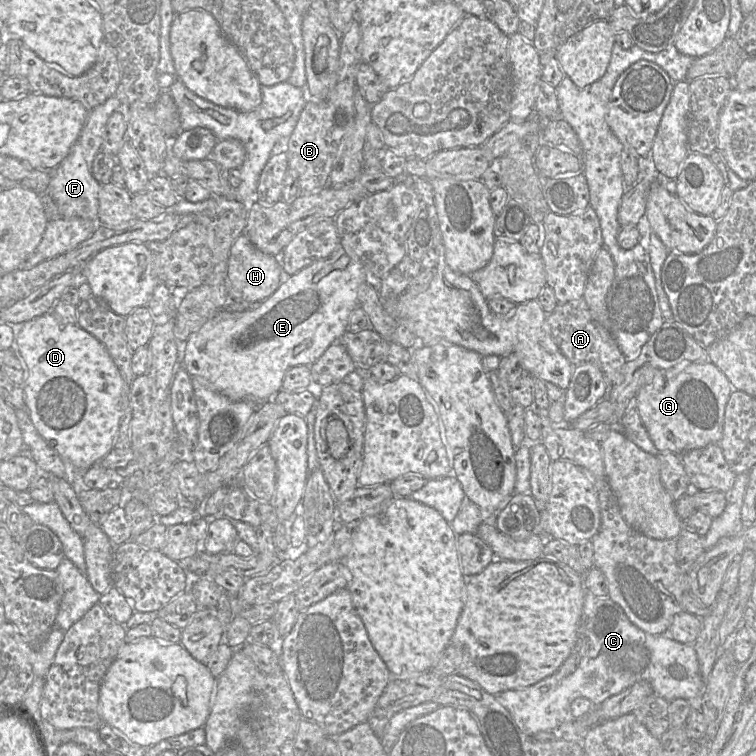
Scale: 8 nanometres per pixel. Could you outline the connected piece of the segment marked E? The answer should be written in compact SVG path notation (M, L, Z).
M338 244L338 248L330 257L317 261L303 268L296 274L286 277L279 288L256 307L238 312L231 312L221 308L198 331L193 333L186 342L184 367L191 376L200 376L206 379L218 392L230 400L248 400L257 405L261 405L281 390L284 376L290 368L295 366L311 366L322 356L331 344L337 342L344 332L347 331L350 314L359 305L358 288L363 282L369 279L365 267L360 262L354 261L345 253L342 246Z

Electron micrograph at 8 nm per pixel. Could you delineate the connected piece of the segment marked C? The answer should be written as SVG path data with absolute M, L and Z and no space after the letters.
M585 590L575 643L561 666L553 674L531 686L506 690L494 696L511 713L520 730L533 736L539 732L553 730L560 724L575 719L570 711L574 699L585 697L597 706L640 681L648 682L654 694L669 702L677 698L691 700L700 697L705 686L693 644L677 642L667 634L647 633L634 625L623 609L609 597L597 597L589 590Z

